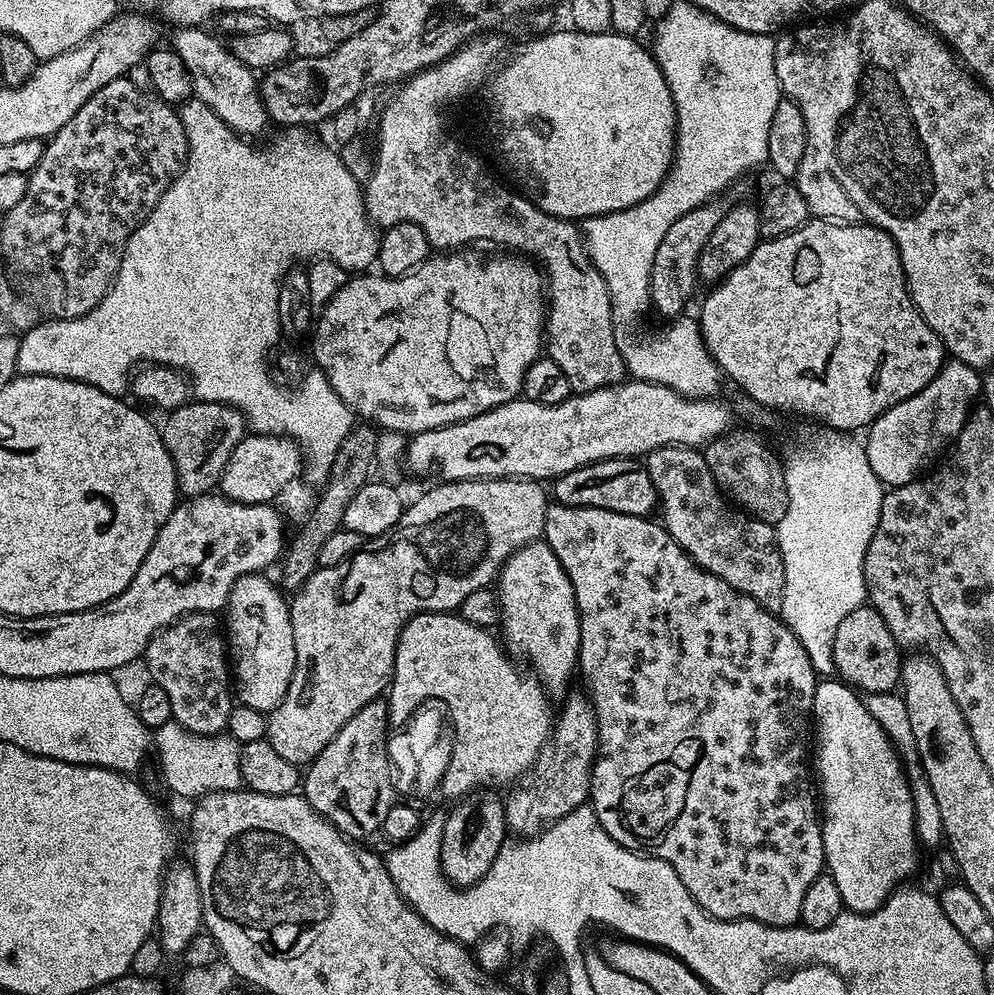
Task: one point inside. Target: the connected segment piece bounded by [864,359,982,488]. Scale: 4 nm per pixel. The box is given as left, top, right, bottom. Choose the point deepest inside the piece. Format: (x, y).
(902, 441)

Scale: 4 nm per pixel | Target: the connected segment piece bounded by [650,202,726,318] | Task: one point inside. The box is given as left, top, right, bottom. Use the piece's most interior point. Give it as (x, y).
(673, 277)

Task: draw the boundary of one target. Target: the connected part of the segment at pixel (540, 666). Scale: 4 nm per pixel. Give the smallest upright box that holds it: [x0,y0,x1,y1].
[498,542,580,693]

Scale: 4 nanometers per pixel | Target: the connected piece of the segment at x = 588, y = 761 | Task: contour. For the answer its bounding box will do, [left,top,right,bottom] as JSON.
[504,691,598,837]

